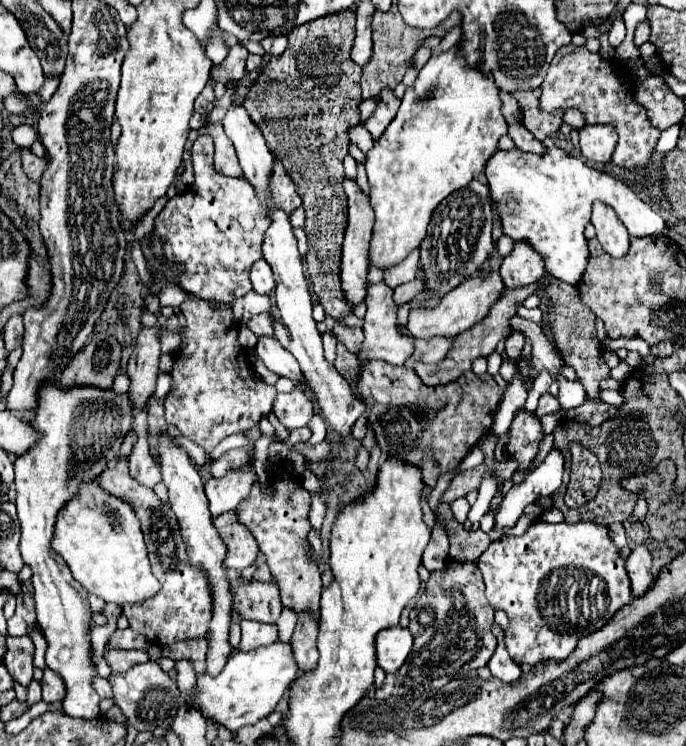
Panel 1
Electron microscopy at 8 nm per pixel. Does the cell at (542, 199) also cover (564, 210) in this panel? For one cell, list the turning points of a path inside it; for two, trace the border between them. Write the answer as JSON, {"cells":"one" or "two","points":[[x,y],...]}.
{"cells":"one","points":[[553,206]]}

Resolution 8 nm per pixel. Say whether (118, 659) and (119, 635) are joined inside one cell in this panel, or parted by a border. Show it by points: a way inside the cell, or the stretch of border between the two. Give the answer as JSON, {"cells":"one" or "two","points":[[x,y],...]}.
{"cells":"two","points":[[106,649],[140,649],[147,651]]}

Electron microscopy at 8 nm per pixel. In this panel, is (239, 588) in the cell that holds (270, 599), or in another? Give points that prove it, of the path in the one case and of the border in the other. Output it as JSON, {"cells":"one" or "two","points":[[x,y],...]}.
{"cells":"one","points":[[255,589]]}

